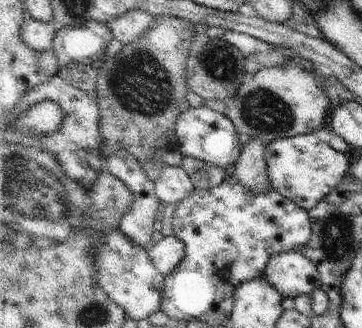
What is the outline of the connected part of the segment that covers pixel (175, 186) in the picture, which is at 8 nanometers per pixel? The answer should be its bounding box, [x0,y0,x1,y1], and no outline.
[156,165,196,205]

